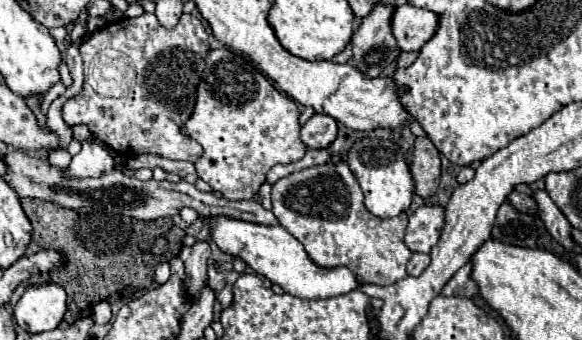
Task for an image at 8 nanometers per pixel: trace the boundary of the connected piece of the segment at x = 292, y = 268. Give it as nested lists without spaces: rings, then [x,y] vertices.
[[[226,215],[204,217],[202,221],[210,231],[210,239],[218,245],[220,251],[242,259],[254,273],[280,285],[290,295],[306,297],[306,299],[326,299],[326,297],[350,293],[358,287],[358,281],[346,267],[318,269],[318,265],[314,265],[310,257],[306,257],[304,247],[280,225],[260,225],[260,223],[232,219]]]

